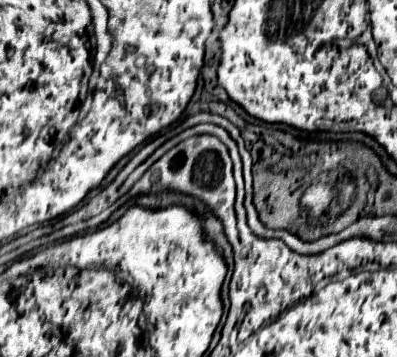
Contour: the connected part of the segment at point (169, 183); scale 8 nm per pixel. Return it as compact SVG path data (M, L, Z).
M198 135L198 137L190 137L182 143L178 143L176 147L172 147L170 151L166 151L134 185L132 189L110 207L110 211L116 211L124 201L128 201L130 197L138 195L138 193L150 193L150 191L160 191L160 189L174 189L174 191L182 191L186 195L192 195L196 199L200 199L202 203L208 203L212 207L212 211L216 213L216 217L222 221L224 231L226 227L234 227L234 199L236 199L236 185L234 185L234 177L232 177L232 161L228 155L226 145L216 139L214 135Z

